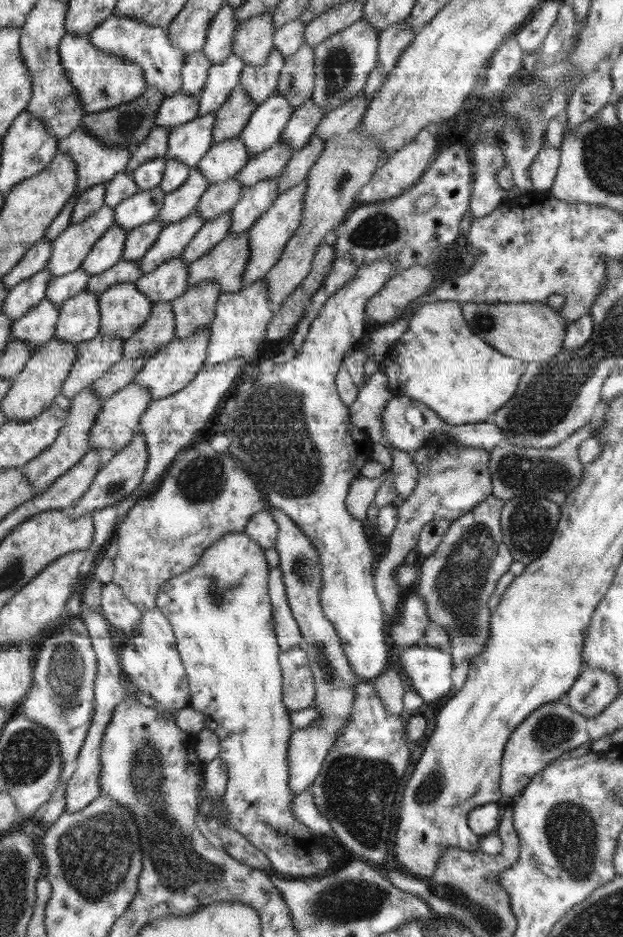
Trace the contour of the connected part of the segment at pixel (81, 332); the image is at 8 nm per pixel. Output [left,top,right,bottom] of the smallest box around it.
[54,289,100,345]

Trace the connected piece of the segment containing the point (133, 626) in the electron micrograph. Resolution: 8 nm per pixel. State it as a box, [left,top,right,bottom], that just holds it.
[99,581,143,636]

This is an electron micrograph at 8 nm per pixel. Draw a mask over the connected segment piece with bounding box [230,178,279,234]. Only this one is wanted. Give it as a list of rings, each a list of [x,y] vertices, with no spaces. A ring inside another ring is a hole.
[[[260,180],[250,188],[244,189],[241,200],[230,210],[232,225],[230,234],[248,231],[279,196],[279,180]]]

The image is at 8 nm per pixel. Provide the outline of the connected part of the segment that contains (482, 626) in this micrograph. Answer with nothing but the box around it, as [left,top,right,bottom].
[417,494,514,667]

